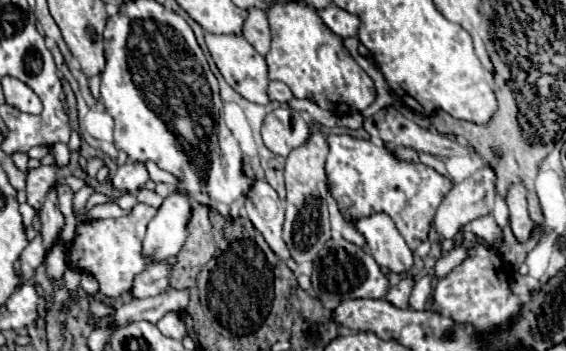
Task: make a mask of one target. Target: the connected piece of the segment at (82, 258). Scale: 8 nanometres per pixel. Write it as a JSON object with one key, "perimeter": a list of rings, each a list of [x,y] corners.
{"perimeter":[[[138,203],[128,215],[120,219],[92,219],[92,221],[78,223],[74,241],[66,245],[68,265],[72,269],[90,273],[92,277],[96,277],[102,295],[118,297],[128,293],[132,289],[134,277],[140,275],[150,265],[150,257],[142,253],[142,239],[144,239],[148,221],[154,215],[156,215],[154,207],[146,203]]]}

